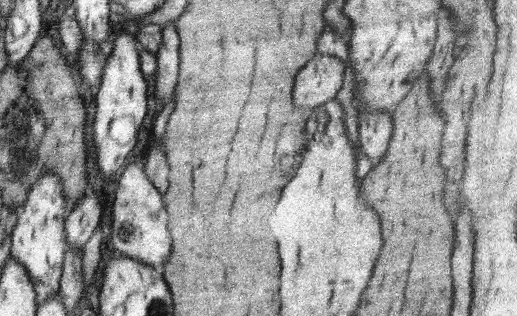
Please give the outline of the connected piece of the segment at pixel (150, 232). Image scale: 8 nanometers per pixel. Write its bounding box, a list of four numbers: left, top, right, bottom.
[112,158,171,274]

